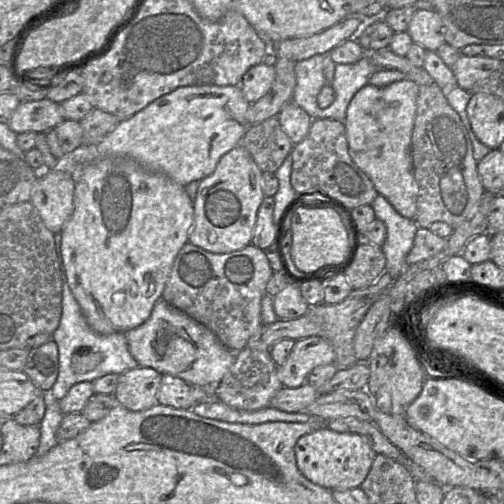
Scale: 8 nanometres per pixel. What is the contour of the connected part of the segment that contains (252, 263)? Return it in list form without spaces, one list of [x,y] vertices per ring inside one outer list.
[[[187,242],[175,257],[162,299],[209,329],[226,348],[238,352],[262,327],[261,301],[273,274],[264,251],[251,243],[240,250],[216,254]]]

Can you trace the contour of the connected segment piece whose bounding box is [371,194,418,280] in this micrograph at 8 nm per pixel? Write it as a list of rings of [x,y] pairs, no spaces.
[[[377,195],[371,203],[376,219],[382,221],[386,227],[386,239],[381,250],[386,258],[386,271],[395,280],[407,268],[406,257],[412,248],[418,226],[414,220],[401,216],[393,206],[381,195]]]

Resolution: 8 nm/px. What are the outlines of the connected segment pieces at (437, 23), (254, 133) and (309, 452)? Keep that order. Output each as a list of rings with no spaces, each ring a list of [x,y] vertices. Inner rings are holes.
[[[416,10],[409,23],[407,33],[413,43],[419,44],[426,51],[436,52],[446,43],[444,23],[435,11]]]
[[[277,116],[251,125],[240,144],[250,153],[262,172],[275,173],[294,146]]]
[[[327,427],[300,437],[295,444],[294,452],[300,472],[312,483],[329,490],[360,487],[377,455],[361,436],[334,432]]]

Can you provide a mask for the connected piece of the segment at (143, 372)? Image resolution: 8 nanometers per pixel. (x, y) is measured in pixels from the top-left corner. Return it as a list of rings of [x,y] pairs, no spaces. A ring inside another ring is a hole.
[[[137,367],[119,375],[114,392],[119,403],[131,411],[143,411],[158,404],[163,374],[150,367]]]

